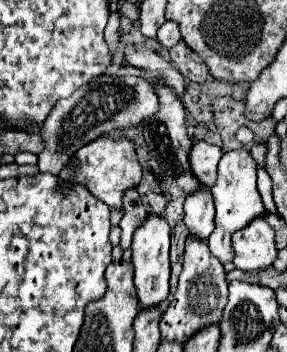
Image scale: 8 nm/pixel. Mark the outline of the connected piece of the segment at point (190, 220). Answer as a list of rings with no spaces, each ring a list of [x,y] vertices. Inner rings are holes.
[[[203,188],[201,192],[191,192],[185,198],[185,226],[189,228],[191,236],[197,236],[201,240],[207,240],[213,232],[213,196],[209,188]]]

